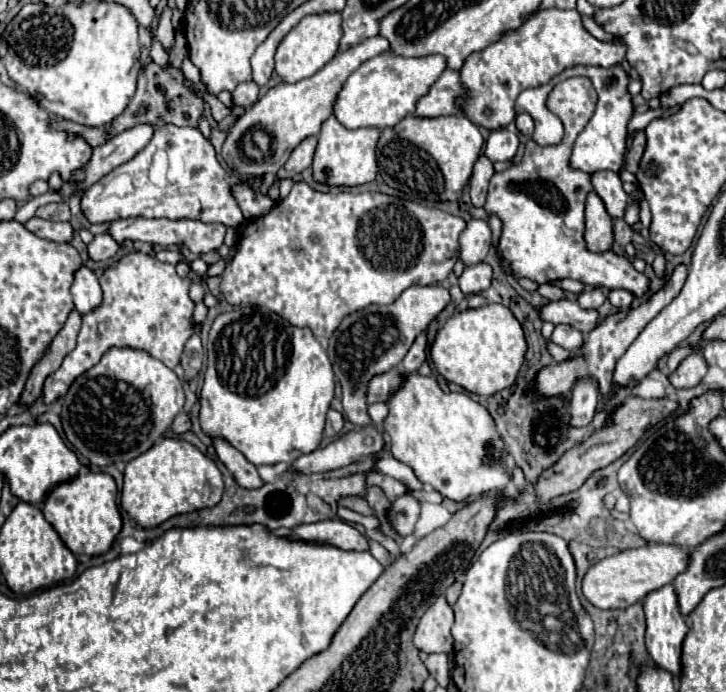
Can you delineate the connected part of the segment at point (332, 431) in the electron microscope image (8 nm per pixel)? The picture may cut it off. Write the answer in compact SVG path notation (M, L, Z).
M329 409L323 435L325 437L337 437L341 433L341 429L343 429L343 417L341 417L341 413L337 413L335 409Z

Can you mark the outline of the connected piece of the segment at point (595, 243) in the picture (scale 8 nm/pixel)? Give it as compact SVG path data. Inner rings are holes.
M595 191L587 195L587 205L585 205L585 243L591 253L605 253L611 249L613 243L613 225L611 217L607 215L603 201Z

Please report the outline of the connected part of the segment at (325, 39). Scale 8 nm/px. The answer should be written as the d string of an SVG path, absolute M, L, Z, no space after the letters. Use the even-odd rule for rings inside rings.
M313 13L305 15L281 41L275 55L275 71L287 83L297 83L305 77L315 75L323 65L327 65L339 53L339 41L343 37L341 13Z

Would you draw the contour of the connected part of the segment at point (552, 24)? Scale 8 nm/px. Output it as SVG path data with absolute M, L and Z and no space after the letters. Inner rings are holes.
M539 9L529 15L519 29L505 31L501 39L467 57L465 65L461 67L461 79L471 91L471 97L463 101L463 115L487 129L507 127L515 121L515 99L521 91L549 83L567 67L619 65L625 59L625 49L627 47L619 37L615 37L611 43L595 39L589 31L585 31L581 15L575 9ZM485 109L491 111L489 117Z

